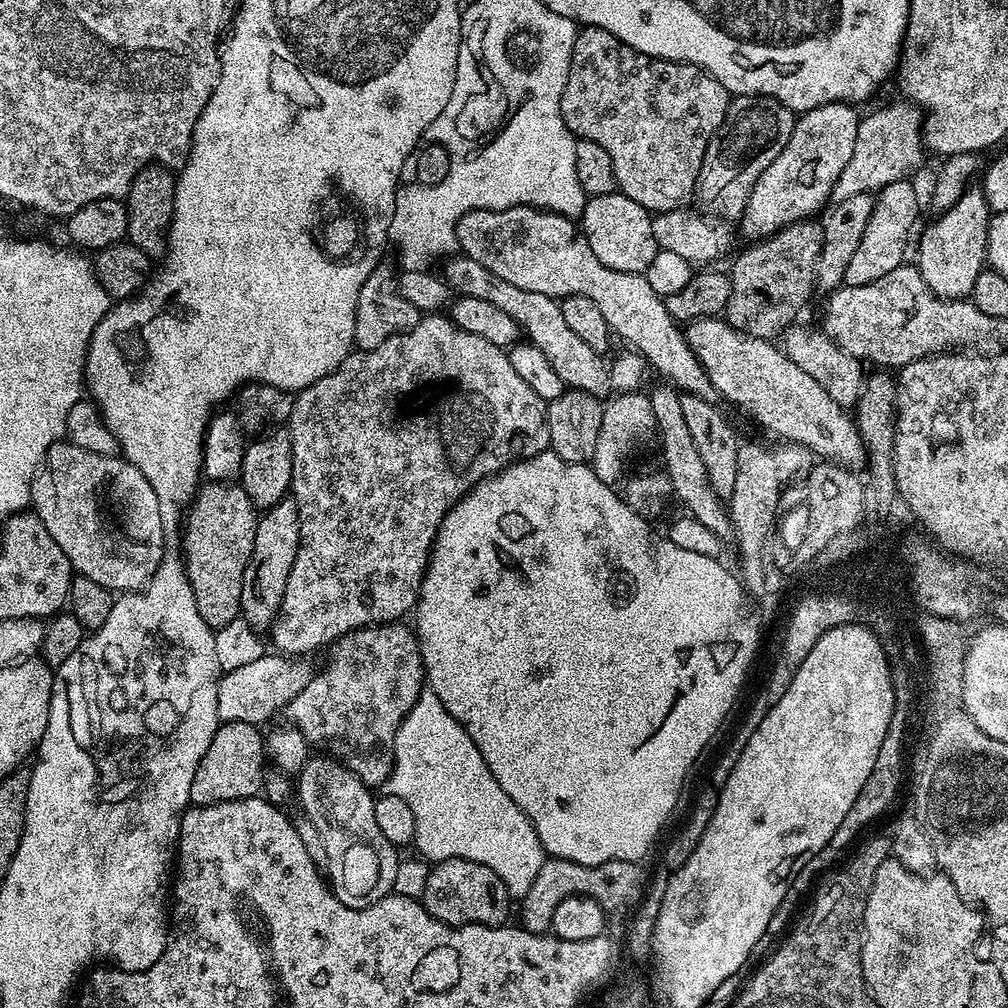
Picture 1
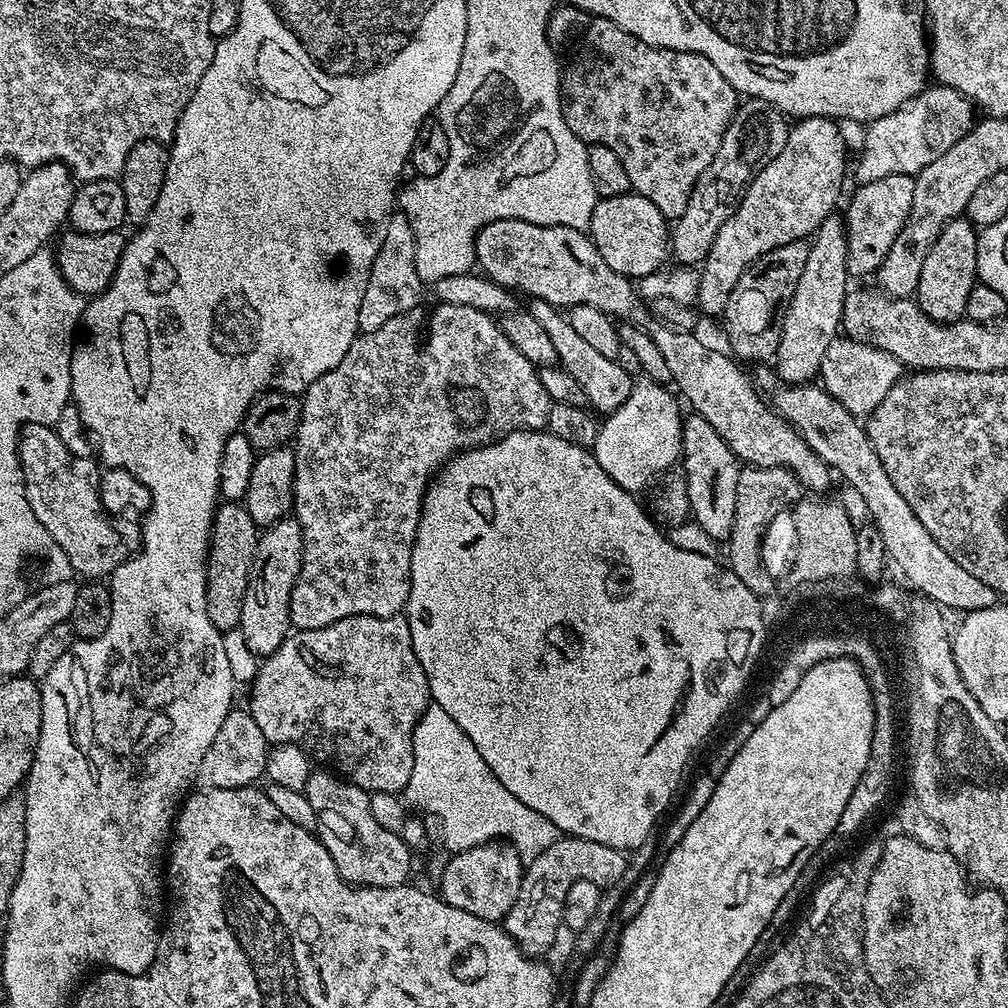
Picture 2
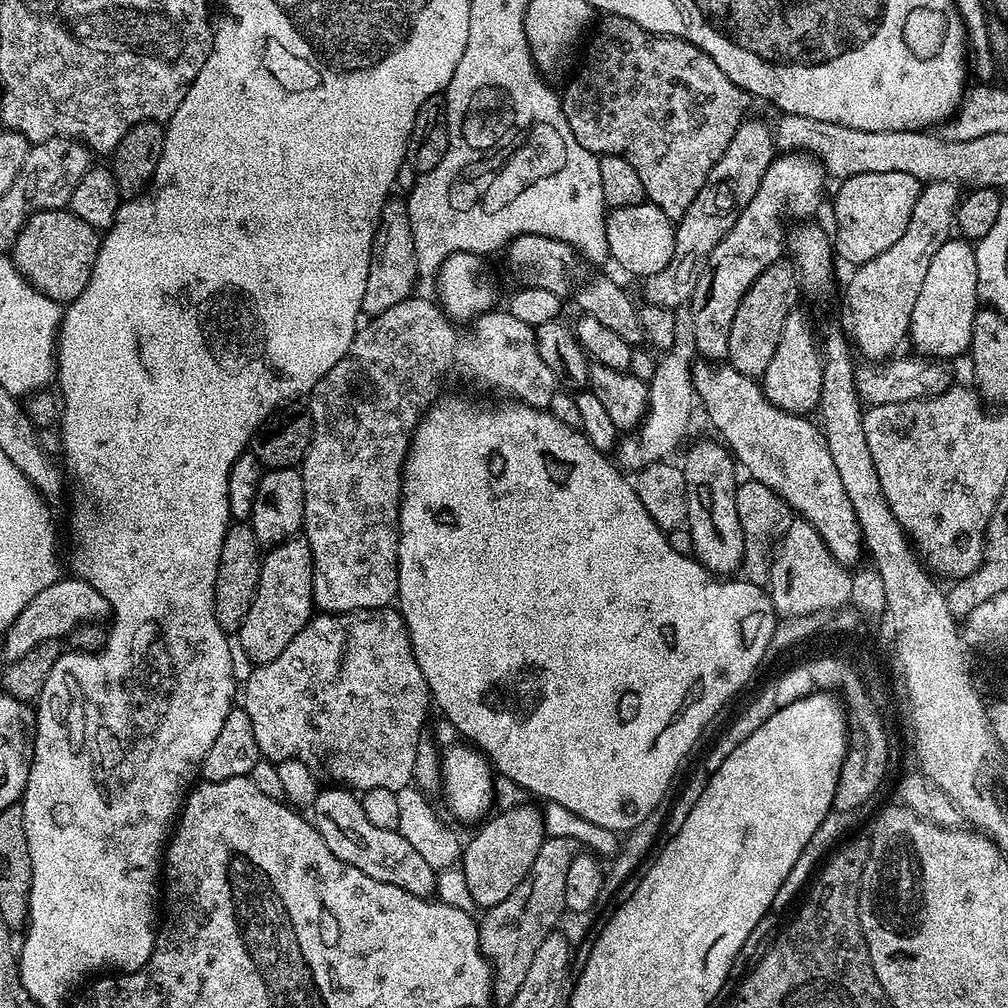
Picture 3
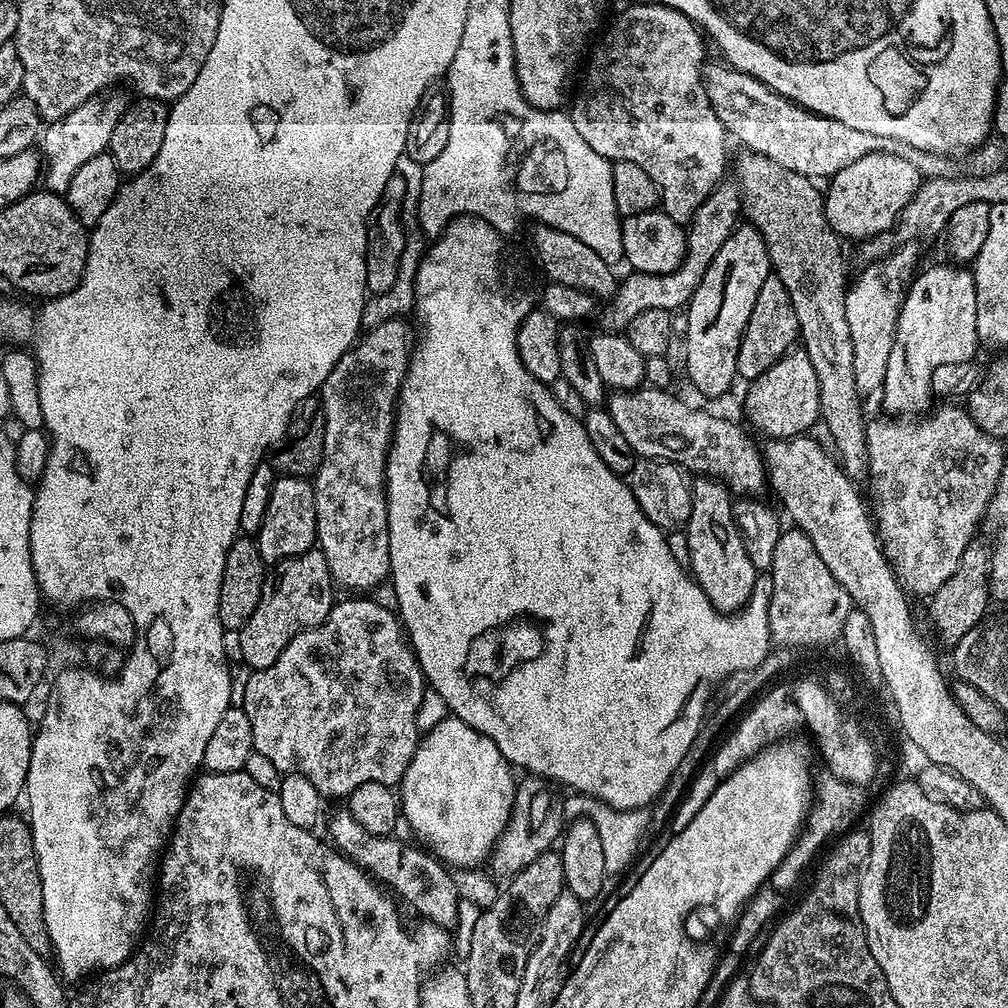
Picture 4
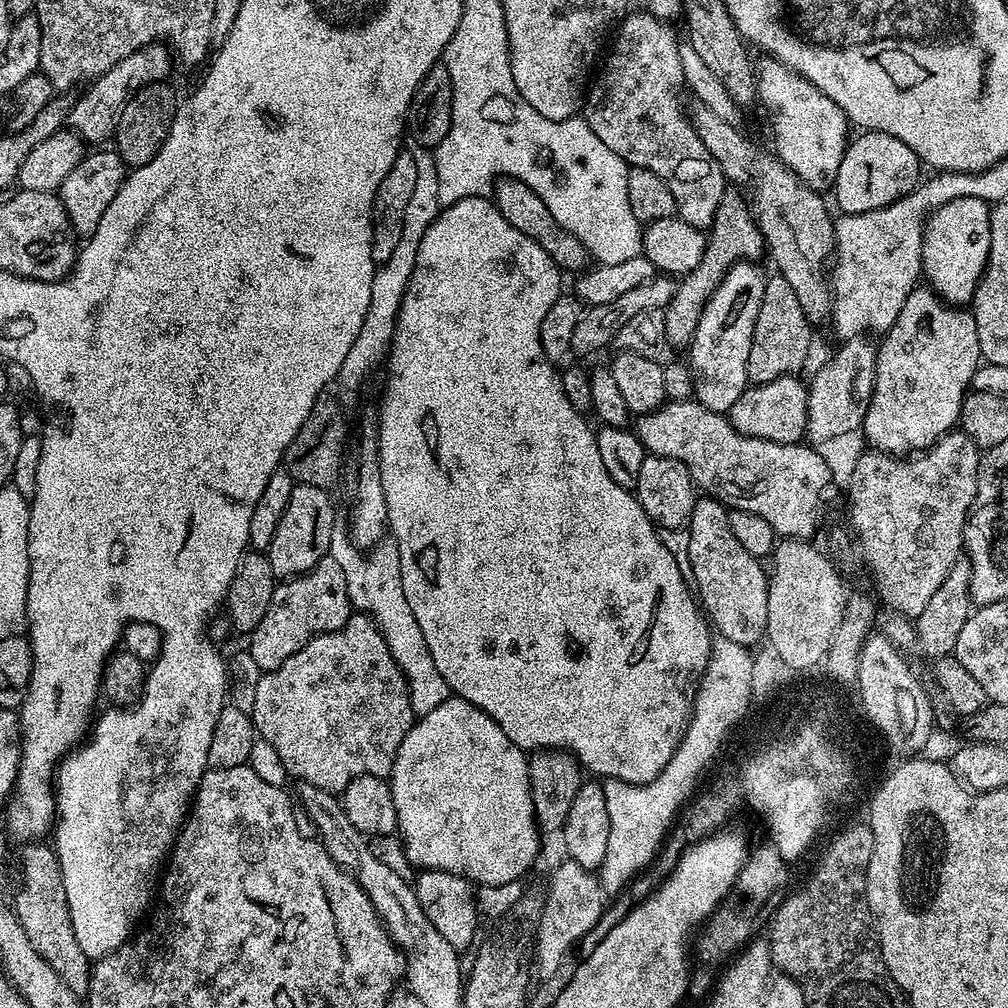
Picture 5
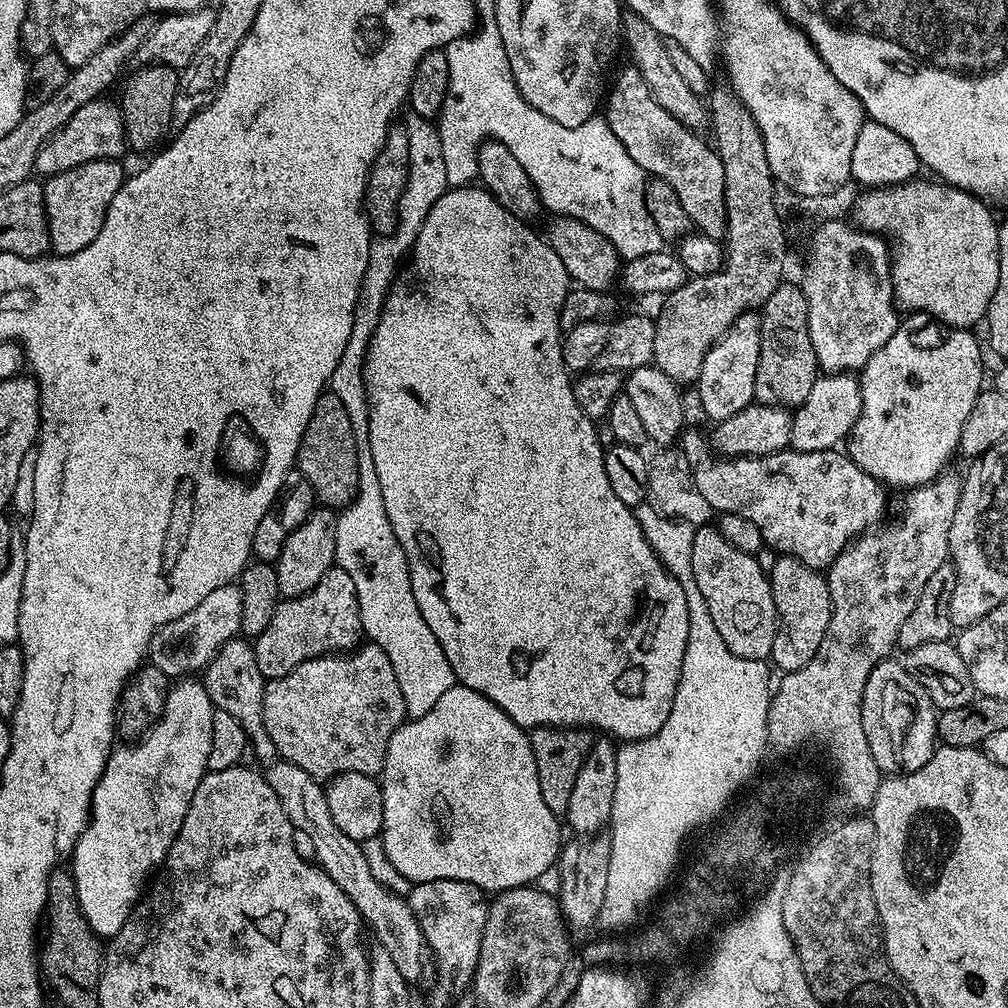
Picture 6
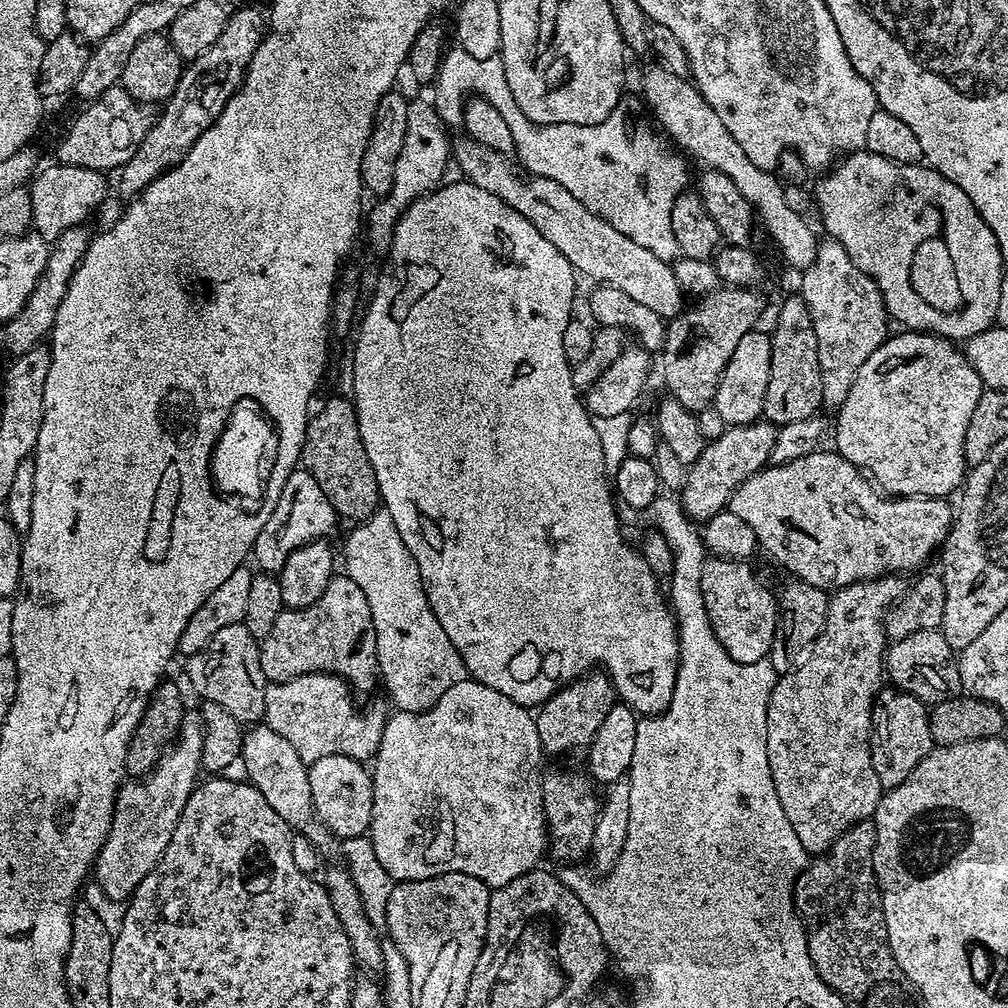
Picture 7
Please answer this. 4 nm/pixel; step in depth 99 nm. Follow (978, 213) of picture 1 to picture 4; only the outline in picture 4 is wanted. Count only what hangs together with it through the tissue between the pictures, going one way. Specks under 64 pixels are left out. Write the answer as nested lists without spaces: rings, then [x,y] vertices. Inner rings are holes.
[[[952,262],[947,263],[936,264],[933,268],[926,269],[924,273],[921,271],[907,285],[904,293],[904,301],[896,323],[896,347],[890,350],[890,360],[886,362],[886,378],[882,389],[883,411],[897,418],[903,417],[905,414],[927,413],[934,400],[932,394],[934,370],[946,362],[969,363],[973,359],[972,355],[976,352],[976,344],[981,343],[976,329],[976,315],[978,314],[976,277],[969,269],[968,272],[964,269],[967,267],[957,266]]]

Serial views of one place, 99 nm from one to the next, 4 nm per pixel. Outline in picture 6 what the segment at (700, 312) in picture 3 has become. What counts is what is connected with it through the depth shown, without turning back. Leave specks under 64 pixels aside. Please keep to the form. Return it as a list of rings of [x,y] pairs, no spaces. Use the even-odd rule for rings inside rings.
[[[753,310],[744,312],[730,326],[727,334],[712,345],[706,354],[706,362],[702,362],[698,391],[702,394],[702,406],[706,406],[708,420],[719,422],[730,418],[730,414],[738,414],[738,410],[746,410],[748,404],[755,401],[754,378],[758,374],[758,350],[760,349],[760,312]]]

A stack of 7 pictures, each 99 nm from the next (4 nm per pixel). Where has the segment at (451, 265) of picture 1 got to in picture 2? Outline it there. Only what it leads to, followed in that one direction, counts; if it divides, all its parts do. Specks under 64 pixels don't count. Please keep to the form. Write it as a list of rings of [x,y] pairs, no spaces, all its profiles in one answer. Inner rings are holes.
[[[533,299],[531,304],[532,316],[538,318],[538,322],[542,322],[542,330],[546,330],[546,334],[550,334],[550,342],[554,342],[557,361],[572,375],[574,382],[578,382],[578,386],[582,386],[588,404],[597,413],[602,412],[600,414],[609,414],[618,410],[626,402],[626,398],[631,392],[633,377],[628,376],[626,370],[622,370],[622,366],[618,366],[616,359],[606,358],[600,352],[592,349],[575,332],[574,326],[570,326],[567,315],[555,304],[547,304],[544,300],[537,299]]]

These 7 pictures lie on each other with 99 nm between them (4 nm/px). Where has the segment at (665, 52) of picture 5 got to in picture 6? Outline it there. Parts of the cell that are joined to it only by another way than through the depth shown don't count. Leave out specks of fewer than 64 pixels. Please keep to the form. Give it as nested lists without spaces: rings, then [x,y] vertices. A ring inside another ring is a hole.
[[[628,66],[610,92],[611,88],[606,96],[606,119],[610,130],[614,130],[614,138],[626,146],[626,154],[645,174],[674,186],[674,194],[678,194],[678,202],[682,202],[682,210],[691,218],[695,231],[723,241],[728,211],[724,208],[724,167],[719,152],[654,102],[650,86],[646,86],[636,67]]]

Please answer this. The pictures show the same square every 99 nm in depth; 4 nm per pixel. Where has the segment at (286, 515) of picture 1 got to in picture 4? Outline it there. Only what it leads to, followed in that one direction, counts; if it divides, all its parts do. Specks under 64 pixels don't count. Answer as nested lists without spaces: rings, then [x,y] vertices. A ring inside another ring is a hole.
[[[313,546],[306,554],[298,554],[271,565],[264,577],[262,598],[254,614],[250,614],[244,627],[239,629],[243,663],[249,664],[252,670],[274,666],[278,654],[286,650],[288,643],[301,630],[318,626],[328,617],[334,603],[332,588],[334,581],[330,566],[319,547]]]

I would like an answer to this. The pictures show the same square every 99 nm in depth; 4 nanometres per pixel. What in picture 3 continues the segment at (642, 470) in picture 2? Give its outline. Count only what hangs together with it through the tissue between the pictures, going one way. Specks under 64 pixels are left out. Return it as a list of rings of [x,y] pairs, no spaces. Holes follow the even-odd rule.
[[[681,306],[673,309],[675,314],[674,326],[674,343],[672,347],[665,349],[665,352],[657,361],[654,378],[649,380],[648,390],[648,410],[643,420],[637,427],[636,437],[630,434],[626,440],[621,439],[616,448],[617,463],[626,470],[632,469],[632,472],[638,472],[641,468],[645,468],[656,462],[667,461],[671,459],[672,454],[685,443],[685,436],[688,432],[690,422],[692,420],[692,412],[696,407],[697,395],[693,386],[692,365],[696,362],[697,350],[696,339],[694,338],[694,316],[690,306]]]

